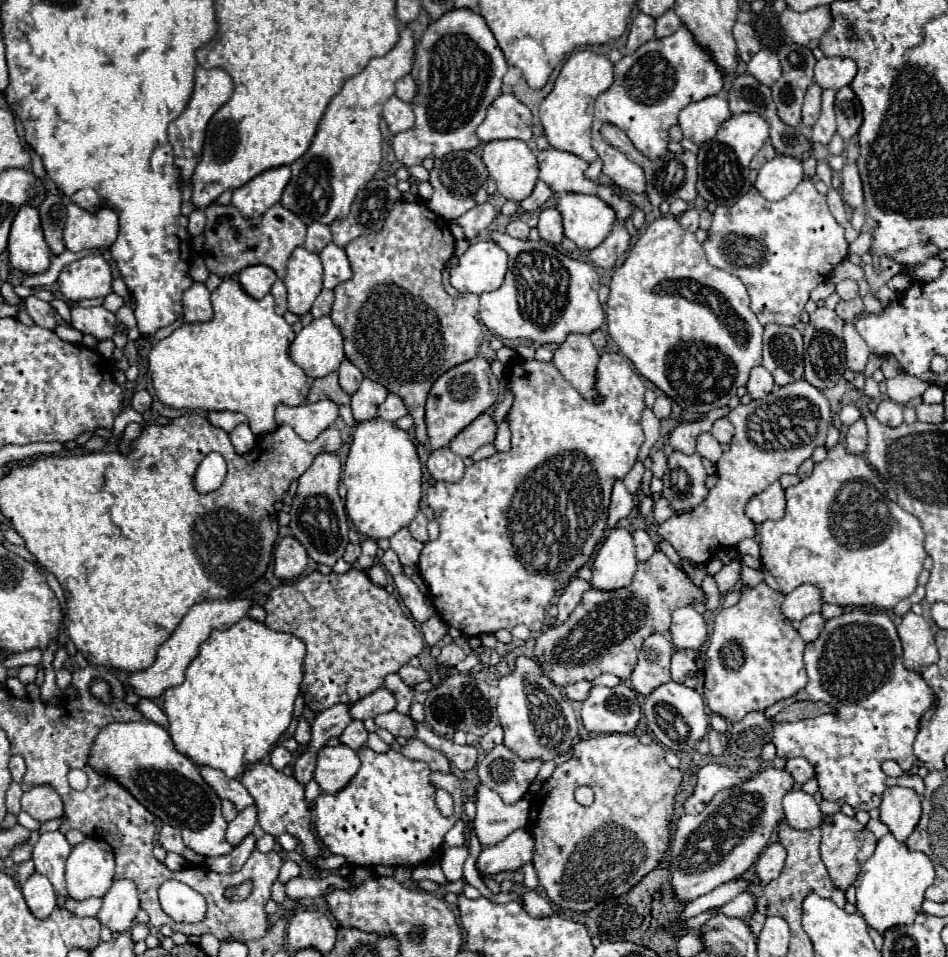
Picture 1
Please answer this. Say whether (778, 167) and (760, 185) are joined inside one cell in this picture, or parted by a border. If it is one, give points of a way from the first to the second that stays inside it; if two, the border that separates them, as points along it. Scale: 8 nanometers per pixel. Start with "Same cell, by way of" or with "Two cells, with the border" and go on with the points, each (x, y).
Same cell, by way of (765, 172)

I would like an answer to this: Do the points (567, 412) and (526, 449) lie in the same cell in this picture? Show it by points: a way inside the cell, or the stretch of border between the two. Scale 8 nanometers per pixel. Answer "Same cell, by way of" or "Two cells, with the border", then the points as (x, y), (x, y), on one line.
Same cell, by way of (528, 449)

